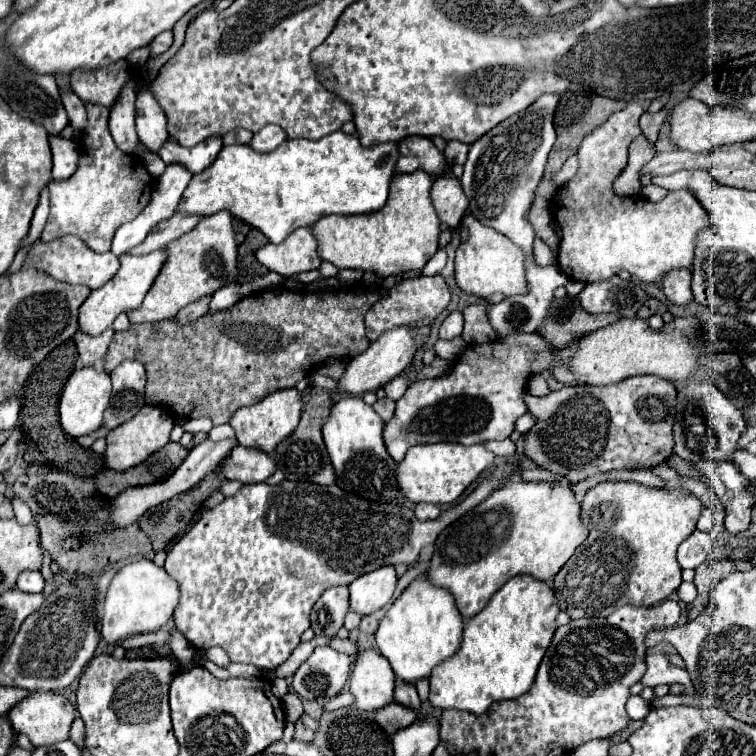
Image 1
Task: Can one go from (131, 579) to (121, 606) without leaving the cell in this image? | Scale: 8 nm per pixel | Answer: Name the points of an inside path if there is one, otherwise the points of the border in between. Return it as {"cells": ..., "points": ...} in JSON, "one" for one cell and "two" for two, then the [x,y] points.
{"cells":"one","points":[[131,596]]}

